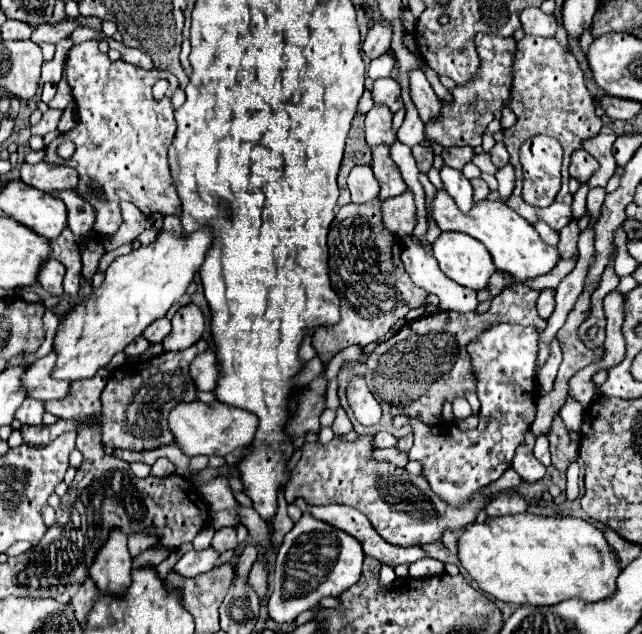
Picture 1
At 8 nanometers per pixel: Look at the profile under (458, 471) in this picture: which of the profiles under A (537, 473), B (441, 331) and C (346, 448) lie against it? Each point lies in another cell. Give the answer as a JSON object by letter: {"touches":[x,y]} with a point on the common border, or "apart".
{"A":{"touches":[519,446]},"B":{"touches":[472,367]},"C":{"touches":[470,498]}}

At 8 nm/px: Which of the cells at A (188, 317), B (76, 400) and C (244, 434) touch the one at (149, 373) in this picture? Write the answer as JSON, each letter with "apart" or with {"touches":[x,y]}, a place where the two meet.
{"A":{"touches":[182,349]},"B":{"touches":[99,400]},"C":{"touches":[170,414]}}

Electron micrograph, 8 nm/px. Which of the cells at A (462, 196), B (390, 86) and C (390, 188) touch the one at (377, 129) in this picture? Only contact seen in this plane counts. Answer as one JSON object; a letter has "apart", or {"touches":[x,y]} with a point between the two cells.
{"A":"apart","B":{"touches":[385,106]},"C":{"touches":[381,144]}}

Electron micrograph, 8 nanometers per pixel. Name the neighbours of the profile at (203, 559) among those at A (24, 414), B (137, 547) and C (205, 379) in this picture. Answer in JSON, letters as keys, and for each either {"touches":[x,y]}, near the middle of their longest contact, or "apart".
{"A":"apart","B":"apart","C":"apart"}

